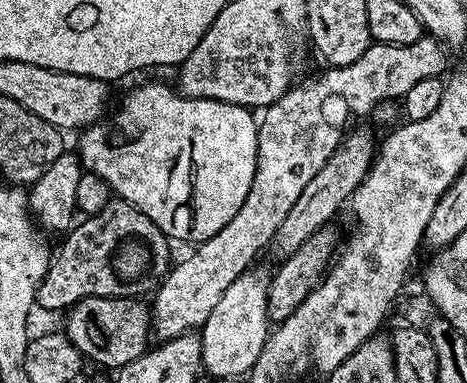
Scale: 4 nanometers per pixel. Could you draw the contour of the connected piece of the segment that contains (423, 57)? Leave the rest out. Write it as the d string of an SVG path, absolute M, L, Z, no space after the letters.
M430 35L417 39L408 45L380 45L372 43L353 63L342 66L335 77L335 88L347 101L348 110L363 119L370 118L373 107L382 101L401 99L421 79L439 77L447 65L448 50L442 41Z

